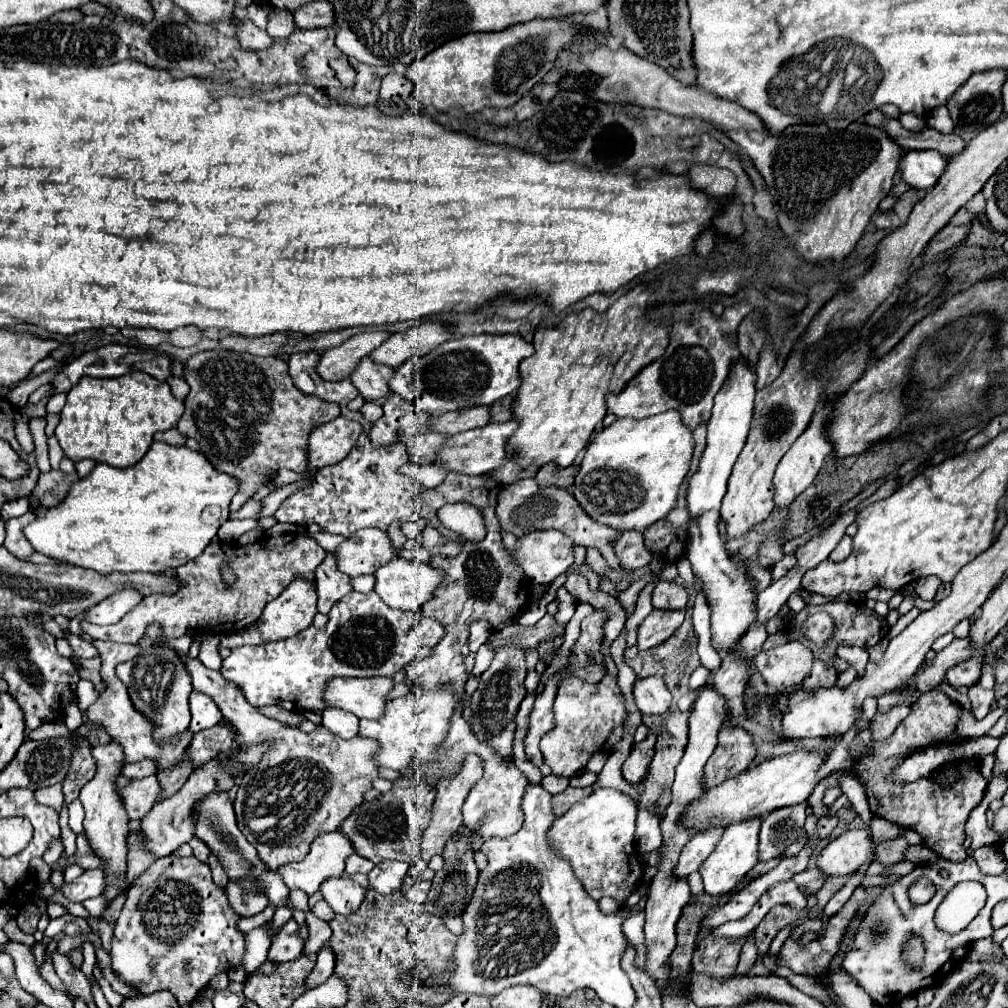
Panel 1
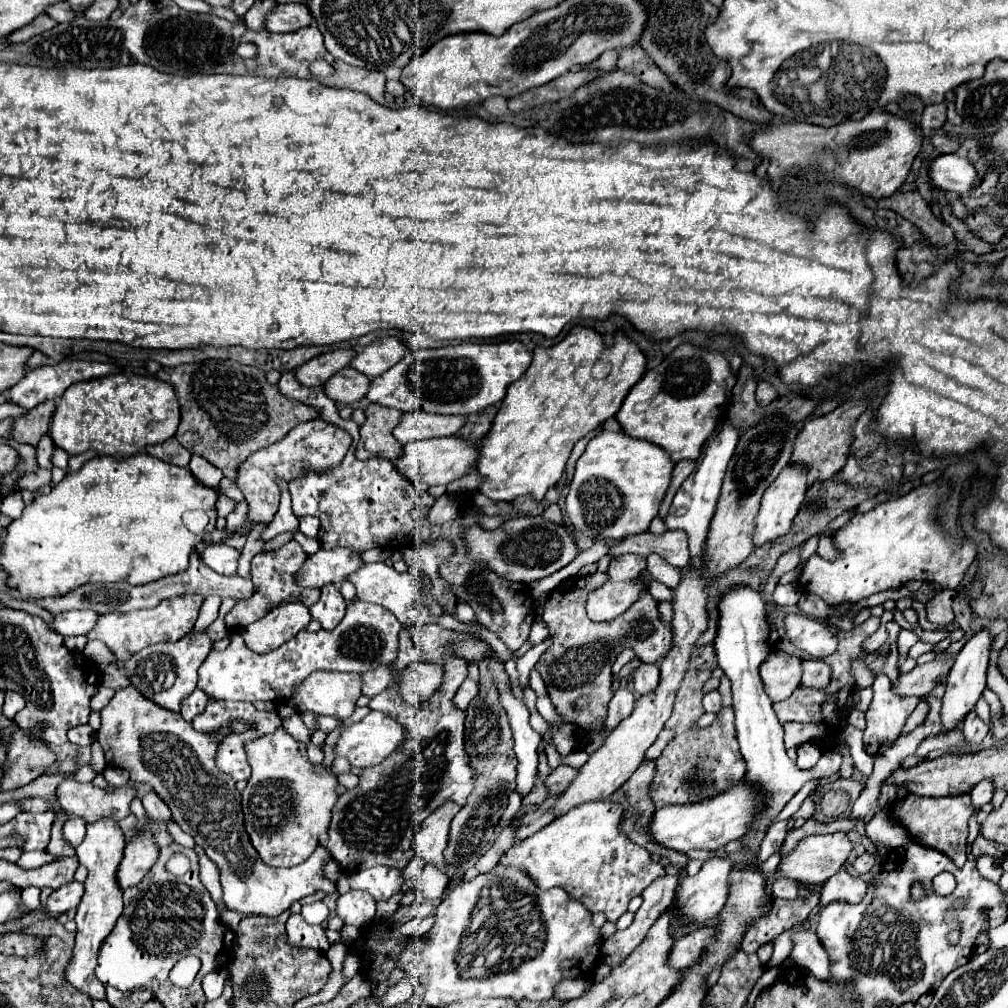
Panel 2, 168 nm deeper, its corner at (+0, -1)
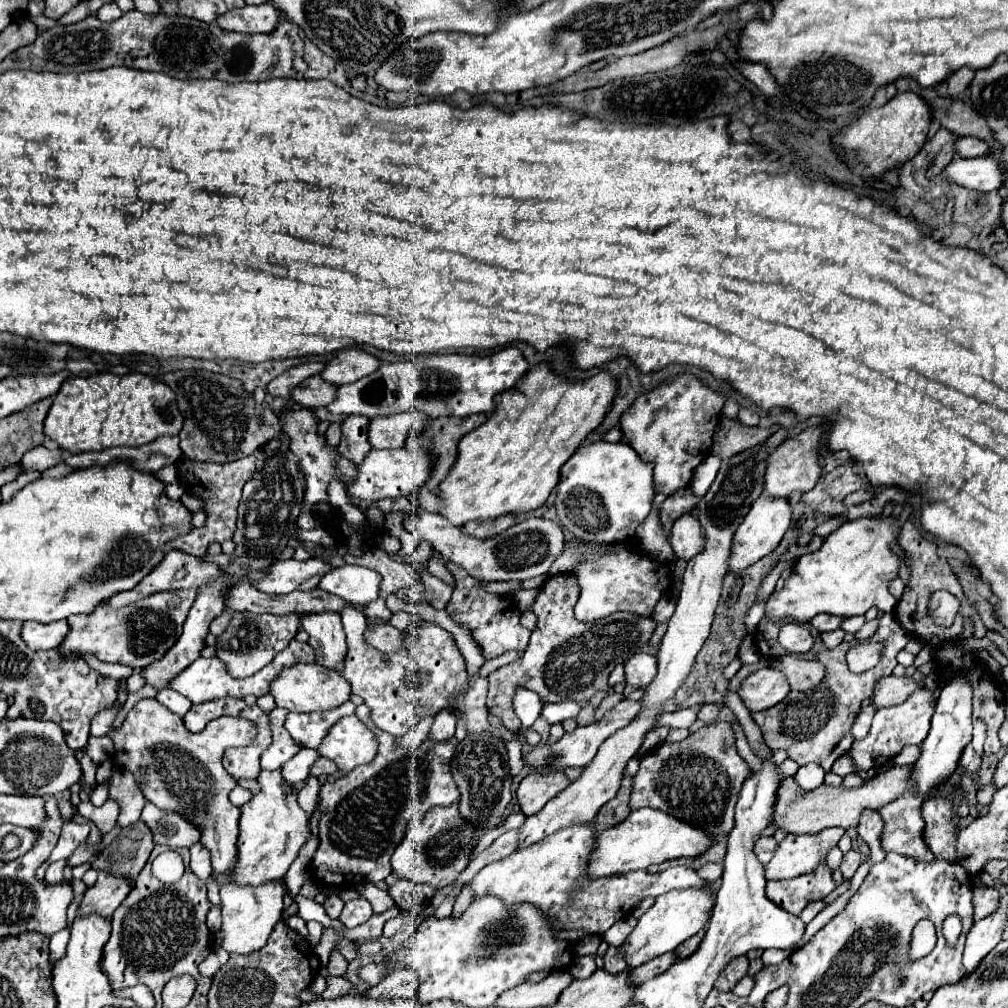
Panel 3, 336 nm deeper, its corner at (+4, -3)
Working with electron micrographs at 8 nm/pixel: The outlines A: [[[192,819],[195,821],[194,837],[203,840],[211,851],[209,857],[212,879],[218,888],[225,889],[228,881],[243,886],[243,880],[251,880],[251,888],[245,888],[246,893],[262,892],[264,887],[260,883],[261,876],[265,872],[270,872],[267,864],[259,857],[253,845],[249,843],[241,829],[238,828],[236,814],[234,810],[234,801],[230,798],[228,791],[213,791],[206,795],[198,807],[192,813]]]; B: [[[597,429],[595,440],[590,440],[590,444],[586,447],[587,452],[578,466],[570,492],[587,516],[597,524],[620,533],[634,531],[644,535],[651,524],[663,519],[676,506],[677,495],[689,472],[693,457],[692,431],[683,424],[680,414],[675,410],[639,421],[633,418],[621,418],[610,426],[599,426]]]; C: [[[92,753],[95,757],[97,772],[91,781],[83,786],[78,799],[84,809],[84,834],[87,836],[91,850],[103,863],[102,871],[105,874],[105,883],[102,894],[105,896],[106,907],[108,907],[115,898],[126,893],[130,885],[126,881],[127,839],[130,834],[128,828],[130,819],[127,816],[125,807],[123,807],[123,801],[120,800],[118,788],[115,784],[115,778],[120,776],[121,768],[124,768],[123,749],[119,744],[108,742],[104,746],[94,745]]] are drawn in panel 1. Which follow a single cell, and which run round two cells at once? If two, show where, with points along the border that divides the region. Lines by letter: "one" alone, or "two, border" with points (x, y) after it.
A: two, border (211, 855), (215, 857), (223, 868), (228, 880)
B: one
C: one

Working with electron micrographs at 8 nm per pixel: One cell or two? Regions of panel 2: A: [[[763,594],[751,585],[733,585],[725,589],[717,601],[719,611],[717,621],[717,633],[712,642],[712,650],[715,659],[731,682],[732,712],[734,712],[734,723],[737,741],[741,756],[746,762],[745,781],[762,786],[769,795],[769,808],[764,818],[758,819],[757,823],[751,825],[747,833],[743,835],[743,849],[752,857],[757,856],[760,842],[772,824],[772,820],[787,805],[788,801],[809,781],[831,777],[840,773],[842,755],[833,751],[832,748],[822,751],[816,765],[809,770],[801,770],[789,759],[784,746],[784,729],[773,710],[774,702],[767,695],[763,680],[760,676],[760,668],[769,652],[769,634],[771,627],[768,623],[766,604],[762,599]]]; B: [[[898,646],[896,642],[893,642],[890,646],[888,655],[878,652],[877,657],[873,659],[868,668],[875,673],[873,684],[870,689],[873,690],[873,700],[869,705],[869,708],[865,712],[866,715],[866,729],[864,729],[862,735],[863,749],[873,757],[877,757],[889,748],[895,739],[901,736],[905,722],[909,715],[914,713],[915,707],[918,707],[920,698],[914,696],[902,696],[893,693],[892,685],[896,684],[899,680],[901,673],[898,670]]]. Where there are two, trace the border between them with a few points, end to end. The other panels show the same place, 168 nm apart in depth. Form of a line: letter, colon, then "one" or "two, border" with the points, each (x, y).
A: one
B: two, border (887, 655), (882, 671), (892, 684)

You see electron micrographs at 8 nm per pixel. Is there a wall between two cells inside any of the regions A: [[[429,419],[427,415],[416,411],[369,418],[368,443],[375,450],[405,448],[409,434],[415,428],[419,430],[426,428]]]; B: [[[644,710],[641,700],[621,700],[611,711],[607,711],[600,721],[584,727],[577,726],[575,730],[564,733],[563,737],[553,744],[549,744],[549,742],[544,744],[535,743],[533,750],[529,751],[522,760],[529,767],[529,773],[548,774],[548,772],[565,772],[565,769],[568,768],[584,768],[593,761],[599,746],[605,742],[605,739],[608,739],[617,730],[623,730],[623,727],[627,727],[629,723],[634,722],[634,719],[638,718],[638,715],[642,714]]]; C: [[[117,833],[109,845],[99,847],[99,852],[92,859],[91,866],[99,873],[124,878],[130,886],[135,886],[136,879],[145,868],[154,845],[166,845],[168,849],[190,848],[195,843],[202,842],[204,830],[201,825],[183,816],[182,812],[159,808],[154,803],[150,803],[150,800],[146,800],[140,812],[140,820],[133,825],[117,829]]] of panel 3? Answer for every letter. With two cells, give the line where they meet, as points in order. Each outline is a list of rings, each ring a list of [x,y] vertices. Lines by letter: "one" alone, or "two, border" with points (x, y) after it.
A: one
B: one
C: two, border (140, 819), (150, 831), (151, 841), (154, 844)

